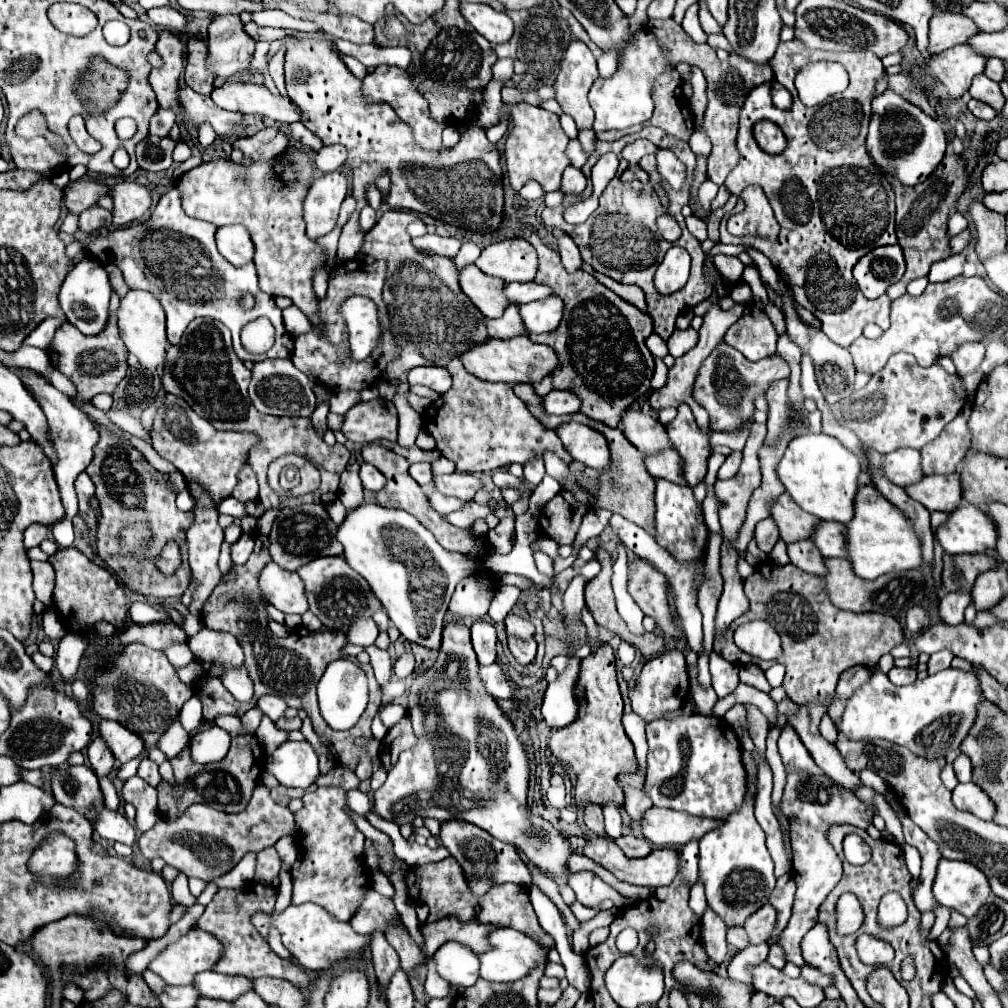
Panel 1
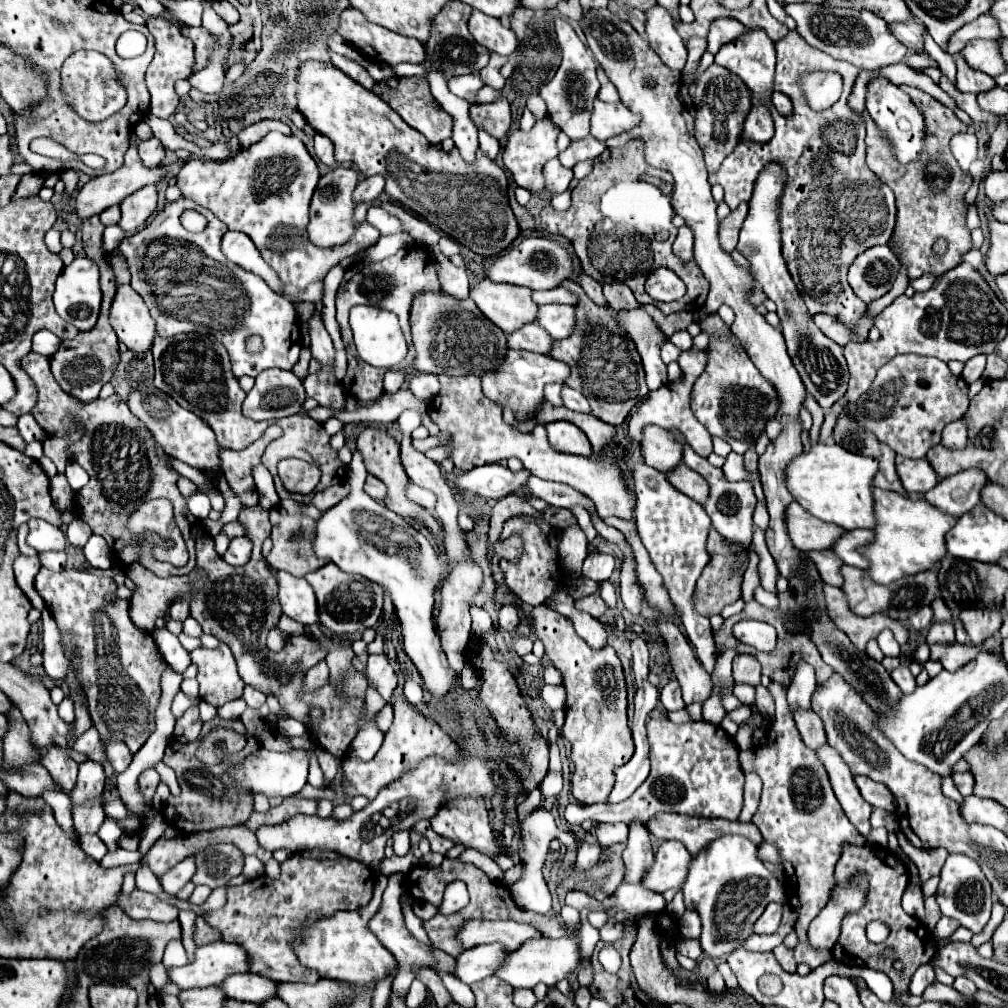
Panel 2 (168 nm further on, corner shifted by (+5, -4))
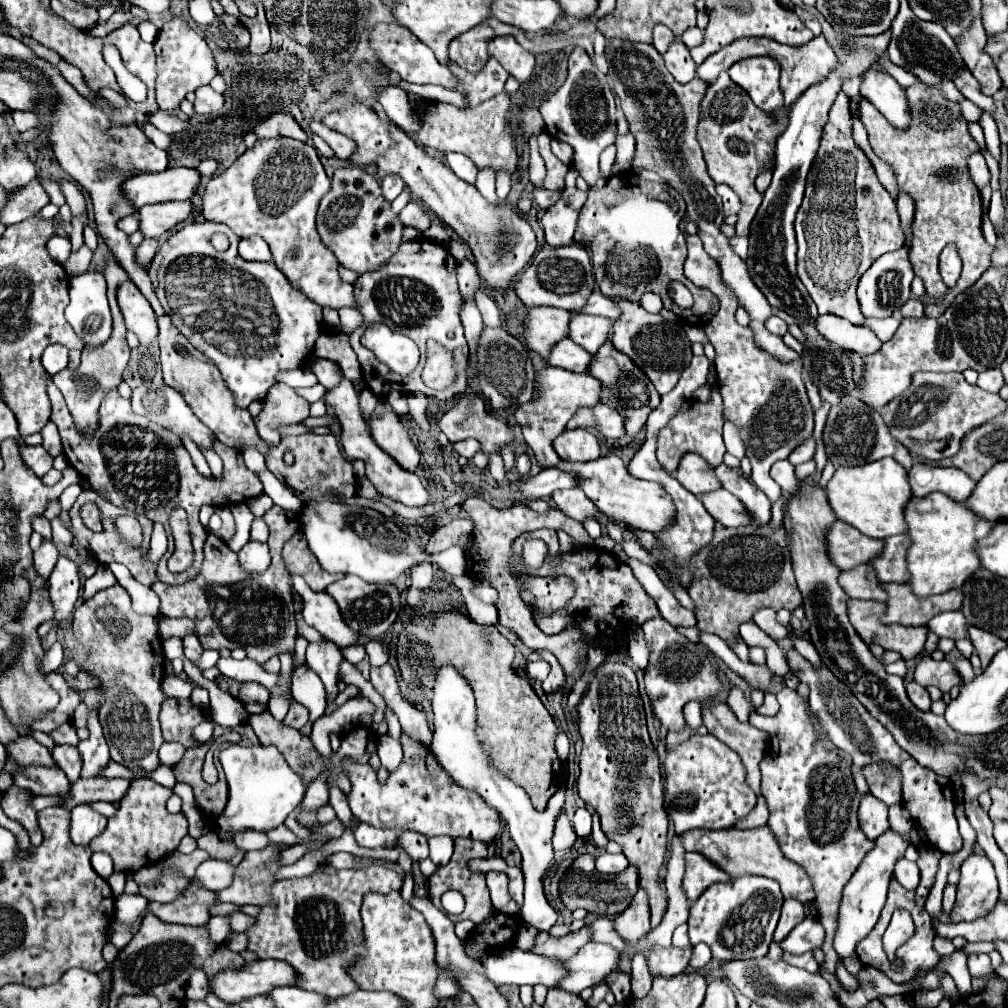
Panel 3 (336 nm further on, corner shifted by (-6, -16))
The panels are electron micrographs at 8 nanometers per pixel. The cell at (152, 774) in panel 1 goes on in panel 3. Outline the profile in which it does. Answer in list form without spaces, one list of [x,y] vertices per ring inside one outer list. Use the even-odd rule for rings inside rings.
[[[150,778],[132,780],[128,796],[120,802],[116,814],[108,818],[106,830],[90,844],[92,852],[106,852],[114,862],[116,872],[136,872],[148,864],[156,864],[170,856],[180,840],[188,834],[188,820],[182,812],[170,814],[166,810],[166,800],[172,796],[170,788],[160,786]]]

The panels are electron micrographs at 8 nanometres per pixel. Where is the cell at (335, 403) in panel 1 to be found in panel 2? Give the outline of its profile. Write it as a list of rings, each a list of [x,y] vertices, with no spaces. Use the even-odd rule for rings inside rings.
[[[317,406],[315,410],[311,410],[309,412],[309,416],[313,418],[313,420],[317,420],[317,422],[325,422],[325,420],[329,420],[329,418],[333,418],[335,416],[335,412],[341,412],[341,410],[335,410],[335,408],[325,408],[325,406]]]

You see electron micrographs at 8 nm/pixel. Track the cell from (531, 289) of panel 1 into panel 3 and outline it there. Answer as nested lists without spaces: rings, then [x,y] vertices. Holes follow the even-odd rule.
[[[594,290],[592,296],[588,298],[584,314],[598,314],[598,316],[608,316],[608,318],[616,320],[620,316],[620,308],[618,308],[616,300],[604,296],[600,290]]]

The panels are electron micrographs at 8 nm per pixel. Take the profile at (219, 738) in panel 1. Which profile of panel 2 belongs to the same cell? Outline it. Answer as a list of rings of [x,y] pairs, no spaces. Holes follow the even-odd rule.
[[[239,698],[227,702],[222,707],[219,707],[217,709],[217,714],[220,718],[224,720],[232,721],[239,719],[241,714],[246,709],[246,707],[247,707],[246,702],[242,698]]]

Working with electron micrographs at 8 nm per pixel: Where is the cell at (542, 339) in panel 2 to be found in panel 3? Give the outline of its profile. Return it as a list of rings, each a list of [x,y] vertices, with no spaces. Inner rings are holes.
[[[566,338],[566,340],[562,340],[562,344],[556,344],[556,348],[552,348],[552,354],[546,362],[550,366],[560,366],[560,368],[572,370],[572,372],[588,372],[592,360],[594,360],[594,356],[588,350],[580,348],[570,338]]]

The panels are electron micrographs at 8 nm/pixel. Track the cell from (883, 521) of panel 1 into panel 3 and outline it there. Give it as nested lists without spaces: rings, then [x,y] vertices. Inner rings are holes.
[[[932,492],[930,496],[924,496],[924,498],[912,498],[906,508],[906,520],[910,526],[908,536],[912,540],[912,546],[908,550],[908,572],[912,578],[908,584],[912,586],[912,592],[920,596],[922,600],[934,594],[944,594],[952,588],[962,588],[962,584],[980,568],[980,558],[976,554],[978,540],[988,536],[996,524],[976,516],[970,508],[966,508],[962,502],[952,500],[944,492]]]

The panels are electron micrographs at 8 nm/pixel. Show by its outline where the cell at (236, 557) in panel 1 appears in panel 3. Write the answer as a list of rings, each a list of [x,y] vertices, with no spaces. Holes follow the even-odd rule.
[[[250,540],[240,552],[238,552],[240,564],[244,568],[248,568],[250,572],[262,572],[264,568],[268,568],[270,564],[270,554],[268,554],[268,546],[264,542],[256,542]]]

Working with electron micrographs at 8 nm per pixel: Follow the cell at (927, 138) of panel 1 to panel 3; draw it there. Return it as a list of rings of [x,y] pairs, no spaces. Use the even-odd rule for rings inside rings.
[[[870,68],[862,74],[860,94],[870,100],[896,128],[908,128],[910,112],[904,96],[904,88],[888,74]]]

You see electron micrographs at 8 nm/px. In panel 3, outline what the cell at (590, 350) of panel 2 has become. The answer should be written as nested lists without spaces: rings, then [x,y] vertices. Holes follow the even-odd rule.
[[[610,340],[596,352],[596,364],[592,364],[590,374],[602,382],[602,402],[608,404],[610,408],[616,408],[626,418],[624,426],[628,436],[638,434],[646,424],[648,414],[660,404],[660,394],[656,392],[654,384],[648,380],[648,376],[636,364],[632,364],[628,356],[624,356],[622,352],[616,352]]]

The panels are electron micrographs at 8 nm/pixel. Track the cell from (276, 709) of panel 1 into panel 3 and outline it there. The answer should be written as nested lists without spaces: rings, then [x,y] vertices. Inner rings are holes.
[[[244,682],[236,694],[236,700],[240,700],[242,704],[252,704],[252,702],[262,702],[266,704],[270,698],[270,692],[258,684],[258,682]]]

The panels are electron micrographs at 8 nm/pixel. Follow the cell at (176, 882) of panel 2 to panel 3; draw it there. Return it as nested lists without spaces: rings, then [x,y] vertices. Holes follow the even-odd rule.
[[[206,860],[196,868],[194,880],[204,884],[208,890],[222,890],[232,884],[236,866],[224,860]]]

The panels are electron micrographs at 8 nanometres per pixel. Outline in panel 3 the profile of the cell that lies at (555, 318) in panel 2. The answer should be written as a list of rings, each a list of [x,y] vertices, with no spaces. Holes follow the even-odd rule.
[[[574,314],[570,324],[570,340],[588,348],[588,352],[596,354],[596,350],[610,338],[614,320],[604,316],[590,316],[590,314]]]

